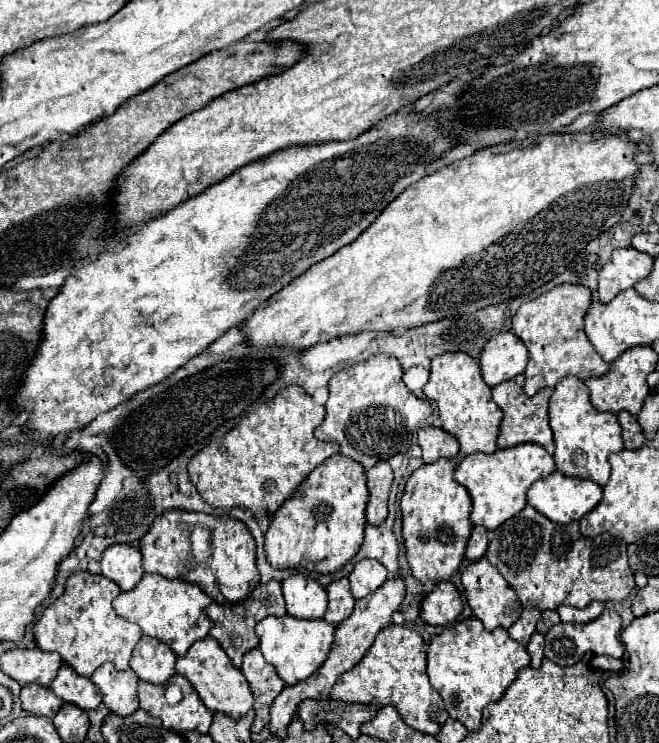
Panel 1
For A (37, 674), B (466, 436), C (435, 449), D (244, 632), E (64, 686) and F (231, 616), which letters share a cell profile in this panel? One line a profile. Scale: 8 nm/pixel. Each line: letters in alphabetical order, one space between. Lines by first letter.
A
B
C
D F
E

